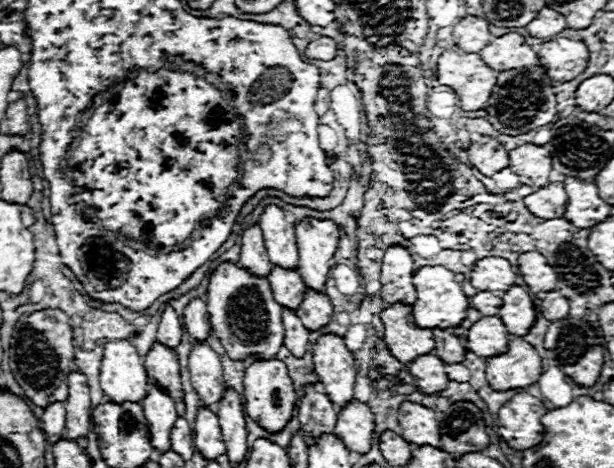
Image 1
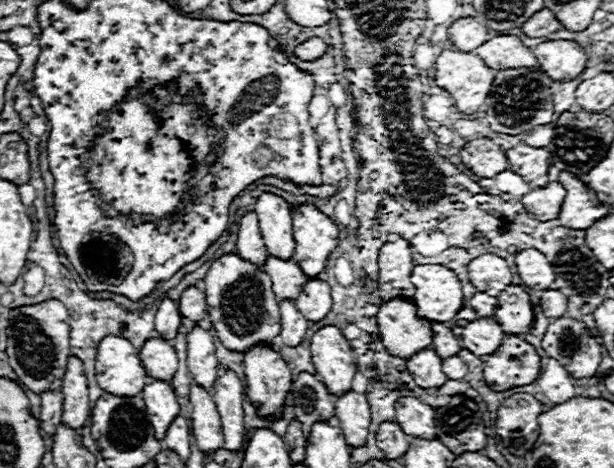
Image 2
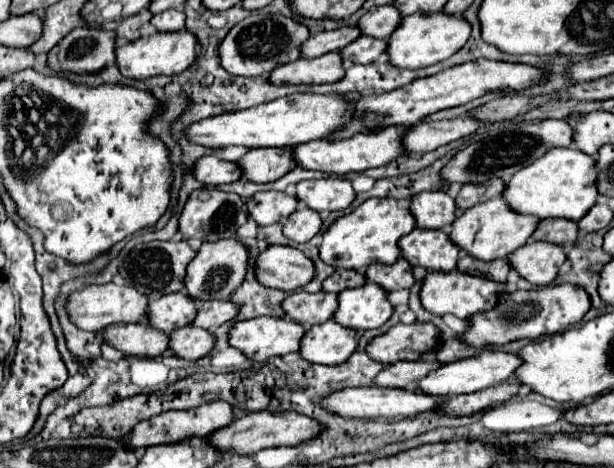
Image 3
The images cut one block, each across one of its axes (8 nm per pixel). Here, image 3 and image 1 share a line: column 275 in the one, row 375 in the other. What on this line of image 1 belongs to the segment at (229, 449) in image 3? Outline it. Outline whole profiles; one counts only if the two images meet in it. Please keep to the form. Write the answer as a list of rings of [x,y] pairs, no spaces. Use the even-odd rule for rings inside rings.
[[[424,354],[410,362],[410,374],[414,376],[414,384],[424,394],[438,394],[448,386],[448,376],[444,372],[444,362],[438,356]]]

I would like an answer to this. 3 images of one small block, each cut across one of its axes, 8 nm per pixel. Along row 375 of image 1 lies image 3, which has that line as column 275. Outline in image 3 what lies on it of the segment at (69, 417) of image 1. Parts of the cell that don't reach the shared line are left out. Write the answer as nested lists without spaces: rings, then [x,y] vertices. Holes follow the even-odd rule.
[[[330,52],[318,58],[300,58],[284,64],[270,74],[272,84],[332,84],[344,76],[340,52]]]

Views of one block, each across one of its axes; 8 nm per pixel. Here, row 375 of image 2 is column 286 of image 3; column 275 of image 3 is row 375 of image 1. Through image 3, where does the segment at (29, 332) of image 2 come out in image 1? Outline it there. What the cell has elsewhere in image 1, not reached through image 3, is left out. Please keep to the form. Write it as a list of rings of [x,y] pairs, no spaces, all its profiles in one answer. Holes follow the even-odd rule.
[[[38,310],[34,314],[20,316],[10,340],[8,358],[14,378],[18,380],[26,398],[30,398],[36,406],[46,408],[52,402],[64,402],[68,398],[68,374],[76,370],[68,316],[60,310]]]

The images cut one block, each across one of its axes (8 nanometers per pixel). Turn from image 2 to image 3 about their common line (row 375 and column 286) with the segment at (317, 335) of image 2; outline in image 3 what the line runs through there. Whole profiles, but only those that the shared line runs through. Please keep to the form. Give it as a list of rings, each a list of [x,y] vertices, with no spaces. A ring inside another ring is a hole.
[[[258,316],[234,324],[230,330],[230,346],[242,350],[250,360],[266,362],[272,356],[298,352],[302,332],[302,324],[294,324],[290,318]]]

